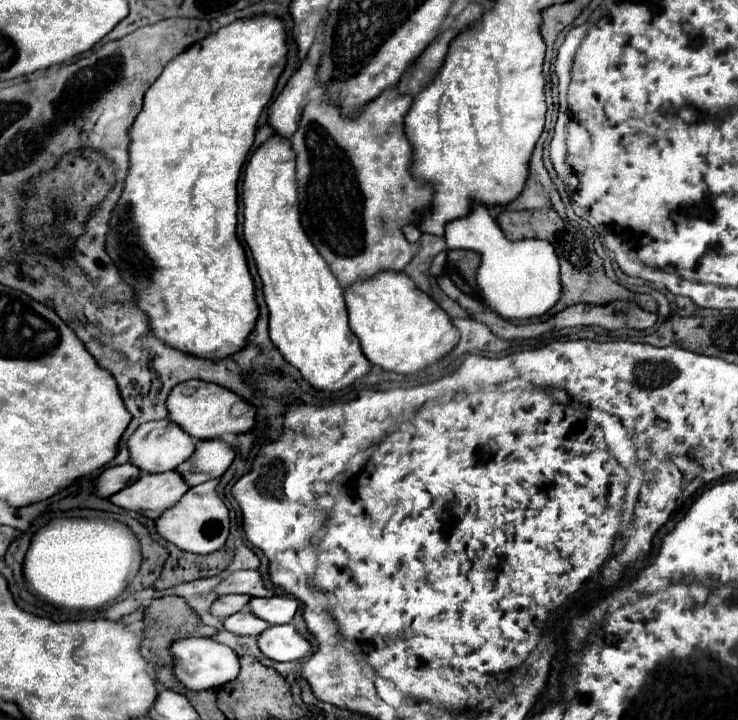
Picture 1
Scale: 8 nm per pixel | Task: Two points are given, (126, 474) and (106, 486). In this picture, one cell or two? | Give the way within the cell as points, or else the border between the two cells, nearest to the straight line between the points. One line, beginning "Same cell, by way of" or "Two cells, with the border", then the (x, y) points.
Same cell, by way of (114, 476)

